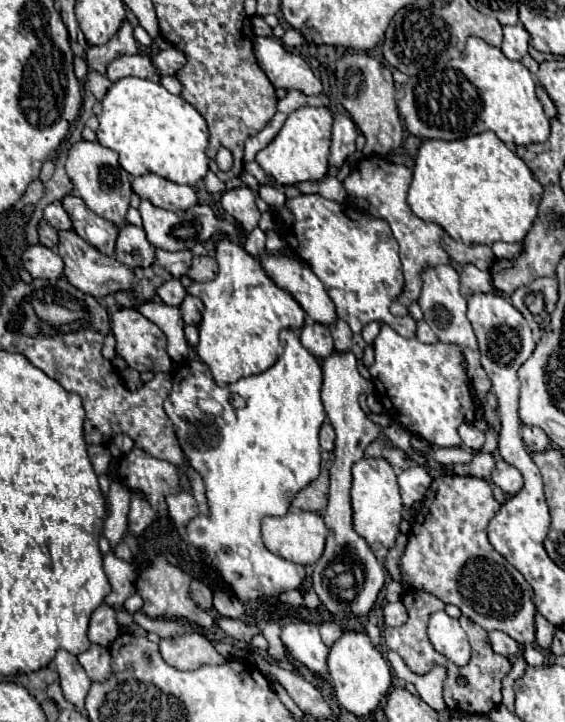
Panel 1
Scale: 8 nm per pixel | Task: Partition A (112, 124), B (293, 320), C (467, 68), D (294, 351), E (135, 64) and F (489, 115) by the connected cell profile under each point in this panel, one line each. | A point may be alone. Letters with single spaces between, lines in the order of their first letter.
A
B
C F
D
E

